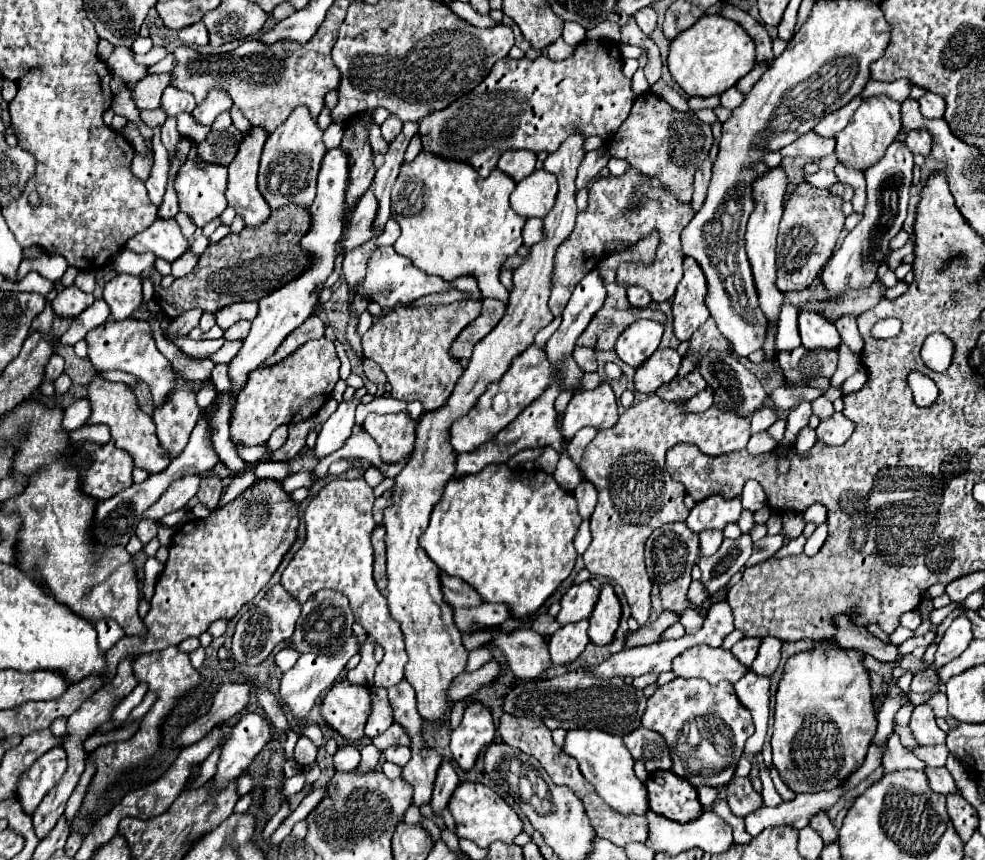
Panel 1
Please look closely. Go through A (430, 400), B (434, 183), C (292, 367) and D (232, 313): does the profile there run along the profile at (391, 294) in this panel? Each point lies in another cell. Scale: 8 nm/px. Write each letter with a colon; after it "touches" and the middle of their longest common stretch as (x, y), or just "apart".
A: touches (473, 299)
B: touches (437, 276)
C: apart
D: apart

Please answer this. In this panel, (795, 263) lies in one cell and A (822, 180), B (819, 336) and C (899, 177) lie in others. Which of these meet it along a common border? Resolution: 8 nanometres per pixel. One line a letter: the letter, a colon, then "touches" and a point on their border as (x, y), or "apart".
A: touches (815, 187)
B: apart
C: touches (825, 264)

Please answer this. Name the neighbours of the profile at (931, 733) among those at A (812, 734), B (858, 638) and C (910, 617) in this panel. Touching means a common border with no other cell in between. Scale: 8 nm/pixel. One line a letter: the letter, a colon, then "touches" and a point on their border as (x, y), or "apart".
A: apart
B: apart
C: apart

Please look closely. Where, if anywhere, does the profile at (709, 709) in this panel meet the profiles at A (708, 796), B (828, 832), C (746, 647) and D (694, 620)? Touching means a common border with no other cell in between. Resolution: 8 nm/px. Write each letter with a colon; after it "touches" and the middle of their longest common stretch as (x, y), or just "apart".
A: touches (708, 785)
B: apart
C: apart
D: apart

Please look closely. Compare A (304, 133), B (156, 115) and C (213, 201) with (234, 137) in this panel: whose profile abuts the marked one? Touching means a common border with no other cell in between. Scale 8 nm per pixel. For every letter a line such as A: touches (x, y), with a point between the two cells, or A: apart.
A: apart
B: apart
C: touches (209, 162)

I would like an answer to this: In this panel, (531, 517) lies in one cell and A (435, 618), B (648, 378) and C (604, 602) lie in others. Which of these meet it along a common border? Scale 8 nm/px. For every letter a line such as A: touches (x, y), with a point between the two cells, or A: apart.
A: touches (427, 526)
B: apart
C: apart

